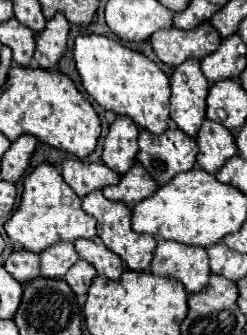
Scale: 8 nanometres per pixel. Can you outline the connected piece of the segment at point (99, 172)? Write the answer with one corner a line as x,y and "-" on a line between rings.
66,159
62,163
62,177
78,197
92,191
102,191
104,187
120,181
120,175
108,169
104,163
86,163
78,159

